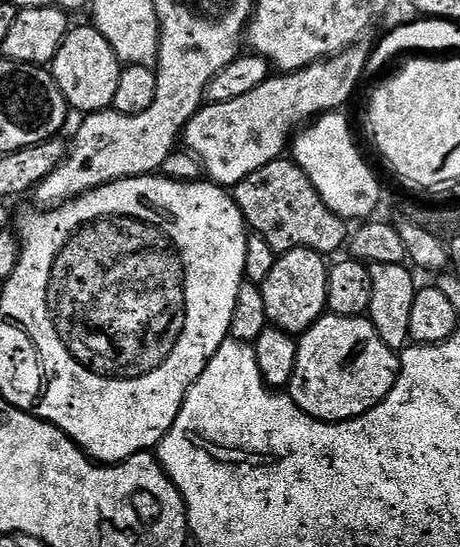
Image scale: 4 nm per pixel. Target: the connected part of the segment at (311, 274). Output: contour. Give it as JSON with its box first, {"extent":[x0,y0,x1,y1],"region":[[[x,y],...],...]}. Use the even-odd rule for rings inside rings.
{"extent":[260,248,328,334],"region":[[[293,248],[290,252],[281,253],[265,281],[260,285],[267,321],[275,328],[282,328],[291,334],[301,334],[309,330],[327,311],[328,298],[328,260],[321,252],[313,252],[310,248]]]}

